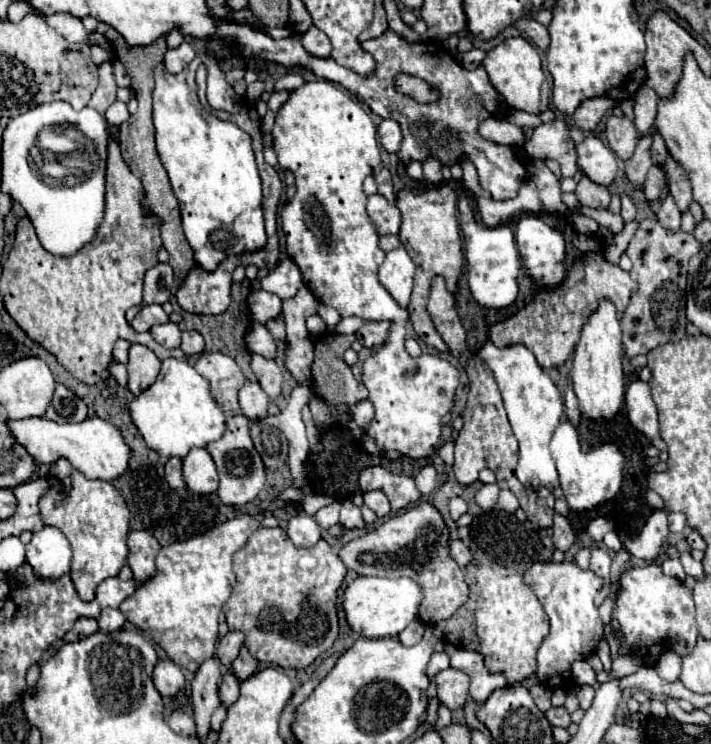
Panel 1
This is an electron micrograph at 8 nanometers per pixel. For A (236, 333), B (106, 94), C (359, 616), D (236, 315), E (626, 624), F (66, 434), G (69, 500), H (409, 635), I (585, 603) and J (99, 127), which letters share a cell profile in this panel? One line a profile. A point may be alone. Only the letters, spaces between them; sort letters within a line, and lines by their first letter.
A D
B
C
E
F
G
H
I
J

